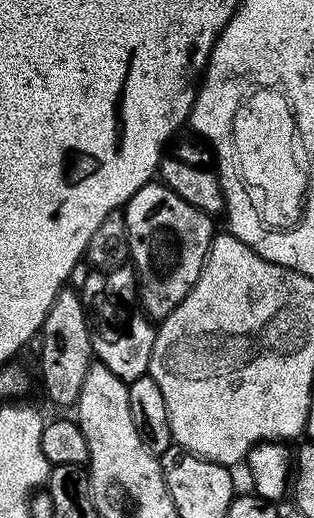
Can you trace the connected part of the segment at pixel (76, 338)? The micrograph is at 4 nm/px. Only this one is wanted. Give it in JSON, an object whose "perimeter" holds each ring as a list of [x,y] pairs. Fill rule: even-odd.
{"perimeter":[[[72,286],[60,289],[54,298],[50,310],[38,333],[40,340],[40,380],[44,383],[44,392],[56,404],[75,405],[82,390],[82,381],[86,370],[94,362],[88,319],[84,313],[84,301],[81,293],[76,293]]]}

